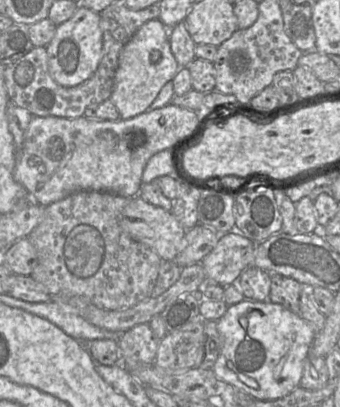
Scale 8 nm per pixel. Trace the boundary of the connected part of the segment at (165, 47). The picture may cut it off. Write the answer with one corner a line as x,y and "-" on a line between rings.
160,19
143,24
122,48
114,77
110,100
121,119
131,119
148,110
163,86
172,81
181,67
173,56
169,29

